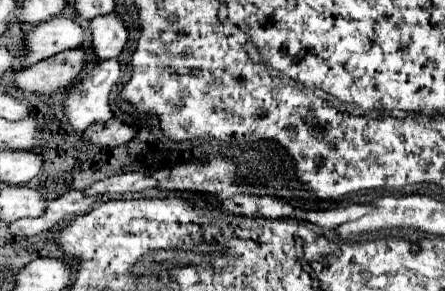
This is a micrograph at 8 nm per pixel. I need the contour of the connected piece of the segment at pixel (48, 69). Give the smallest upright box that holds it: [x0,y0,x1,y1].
[16,48,84,94]

